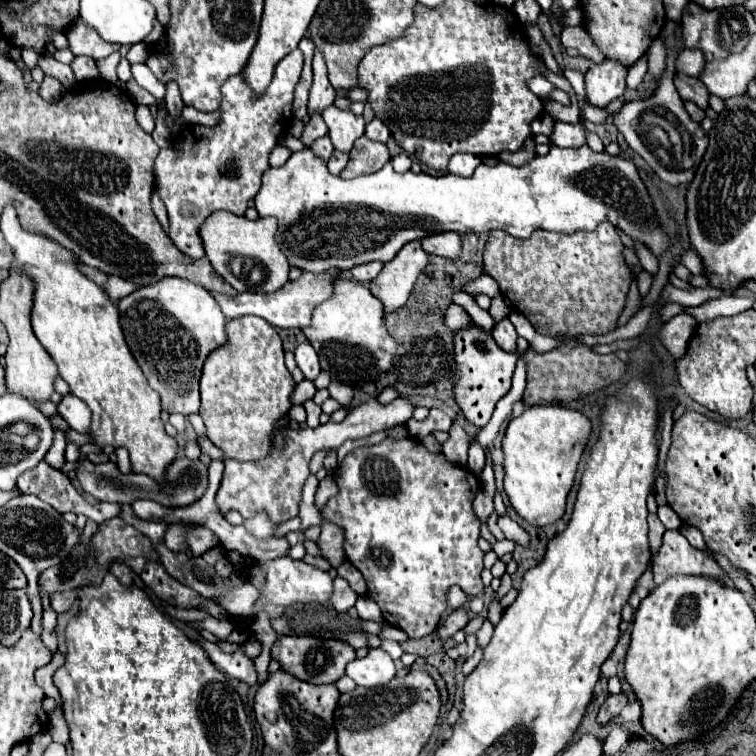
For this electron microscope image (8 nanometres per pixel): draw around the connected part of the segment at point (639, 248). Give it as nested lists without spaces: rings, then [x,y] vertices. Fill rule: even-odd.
[[[634,240],[635,251],[640,264],[644,270],[652,275],[656,275],[658,272],[658,258],[652,254],[652,252],[638,240]]]

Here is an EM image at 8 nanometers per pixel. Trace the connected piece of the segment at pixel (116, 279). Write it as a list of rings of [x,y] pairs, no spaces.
[[[108,276],[108,282],[104,286],[104,290],[108,292],[108,296],[116,302],[120,300],[122,296],[128,296],[130,292],[134,292],[138,286],[136,284],[130,284],[128,280],[122,280],[120,276]]]

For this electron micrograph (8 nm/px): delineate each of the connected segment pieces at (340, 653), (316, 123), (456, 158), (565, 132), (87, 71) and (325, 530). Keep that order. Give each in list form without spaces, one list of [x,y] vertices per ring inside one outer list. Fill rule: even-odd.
[[[282,636],[272,646],[272,658],[282,664],[286,672],[310,684],[336,684],[344,676],[348,662],[356,660],[356,650],[344,640],[326,640],[314,636]]]
[[[314,112],[314,116],[306,122],[306,130],[304,130],[304,134],[302,134],[302,142],[304,142],[306,146],[310,146],[316,138],[326,136],[326,134],[328,134],[328,126],[326,126],[326,122],[322,120],[320,114]]]
[[[454,154],[452,160],[450,160],[450,164],[448,164],[448,172],[450,172],[450,174],[456,174],[456,176],[470,176],[480,162],[482,162],[482,160],[480,160],[478,156]]]
[[[556,122],[554,126],[554,134],[552,134],[552,144],[560,146],[560,148],[580,148],[588,142],[586,136],[586,128],[584,124],[564,124],[564,122]]]
[[[76,56],[72,60],[72,70],[76,74],[76,80],[82,82],[82,80],[92,80],[92,78],[98,78],[98,68],[96,68],[96,62],[88,56]]]
[[[324,518],[320,522],[320,528],[322,528],[322,534],[318,538],[318,546],[322,548],[322,556],[334,568],[338,568],[344,562],[344,532],[340,530],[340,526],[330,524]]]

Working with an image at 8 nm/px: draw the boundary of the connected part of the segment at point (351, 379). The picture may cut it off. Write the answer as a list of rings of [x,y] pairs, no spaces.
[[[338,280],[334,296],[314,310],[312,326],[302,332],[318,352],[320,368],[352,388],[374,382],[380,374],[388,372],[398,348],[398,342],[384,324],[382,302],[364,284],[350,284],[346,280]]]

